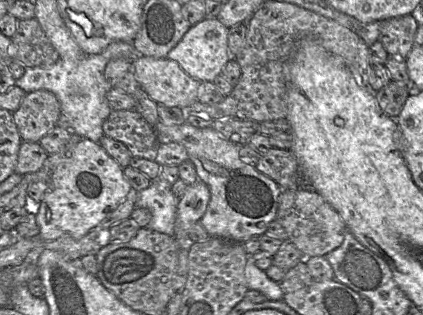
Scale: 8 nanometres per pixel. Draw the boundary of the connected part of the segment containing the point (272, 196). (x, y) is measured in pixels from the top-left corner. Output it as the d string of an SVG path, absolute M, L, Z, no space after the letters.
M159 121L154 127L160 143L177 142L182 144L196 169L198 179L204 182L210 191L210 201L200 219L210 237L218 237L244 244L252 237L260 237L268 225L276 219L278 199L282 189L272 179L259 172L255 166L243 162L239 156L240 146L222 137L210 128L197 128L187 123L165 125Z

